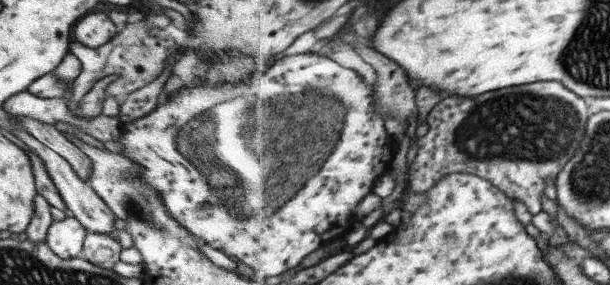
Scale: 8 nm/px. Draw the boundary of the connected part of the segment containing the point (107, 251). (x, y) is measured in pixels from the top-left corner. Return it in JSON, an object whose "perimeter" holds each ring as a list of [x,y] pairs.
{"perimeter":[[[86,232],[82,242],[81,256],[99,268],[111,269],[113,264],[119,260],[121,249],[116,237]]]}

